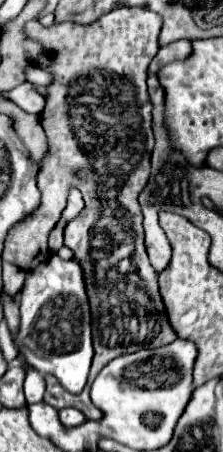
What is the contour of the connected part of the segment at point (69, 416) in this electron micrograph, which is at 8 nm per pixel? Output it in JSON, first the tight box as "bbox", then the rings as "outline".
{"bbox":[59,408,87,427],"outline":[[[64,408],[59,411],[60,422],[66,427],[75,427],[84,423],[87,418],[75,408]]]}

